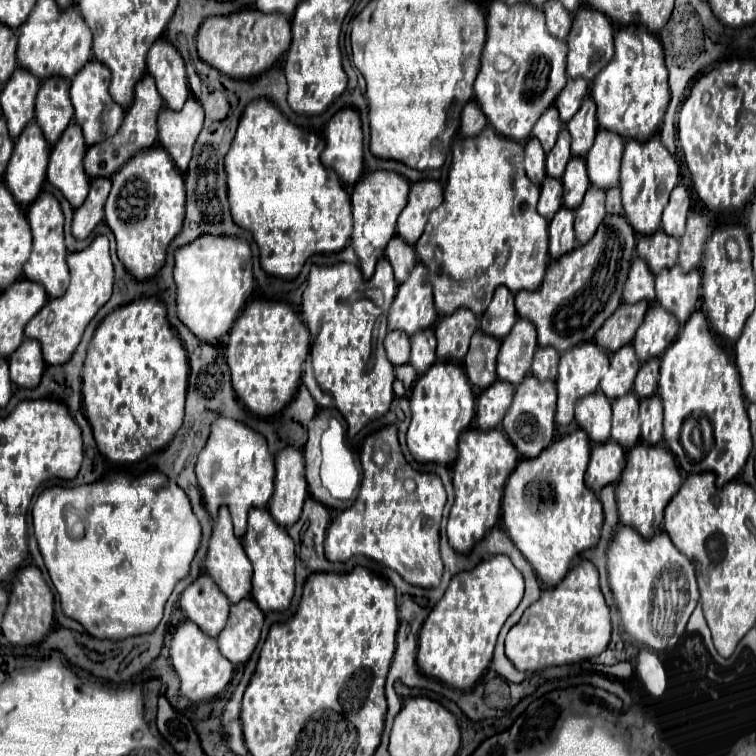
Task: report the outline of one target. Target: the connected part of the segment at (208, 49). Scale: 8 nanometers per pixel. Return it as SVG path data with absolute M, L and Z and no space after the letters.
M258 9L232 13L228 17L206 17L196 33L198 57L224 73L226 77L254 79L266 73L274 61L288 51L290 19L280 13L262 13Z

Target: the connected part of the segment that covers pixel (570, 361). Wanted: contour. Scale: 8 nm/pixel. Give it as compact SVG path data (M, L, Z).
M582 343L582 345L576 345L574 349L568 349L566 353L562 353L560 365L558 365L558 379L556 379L556 385L558 385L556 423L558 425L572 423L576 403L582 397L598 391L598 383L600 383L600 377L606 371L606 367L608 367L608 355L596 343Z

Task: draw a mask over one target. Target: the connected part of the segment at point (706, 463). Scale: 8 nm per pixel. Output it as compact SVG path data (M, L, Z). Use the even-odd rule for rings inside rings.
M702 311L692 313L686 325L682 325L676 341L660 359L658 397L664 405L664 445L670 449L670 453L674 453L678 467L686 475L704 471L716 473L716 485L726 485L726 481L736 479L752 449L746 401L736 367L724 347L712 335ZM692 415L704 415L712 425L714 443L706 453L702 453L700 459L690 459L680 443L682 425Z

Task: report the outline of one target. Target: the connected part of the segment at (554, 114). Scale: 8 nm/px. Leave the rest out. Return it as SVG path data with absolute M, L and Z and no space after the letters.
M550 107L534 125L532 129L532 135L536 135L536 139L540 139L542 147L544 147L544 153L548 153L556 139L558 139L558 133L562 129L562 123L560 123L560 117L558 117L558 109L556 107Z

